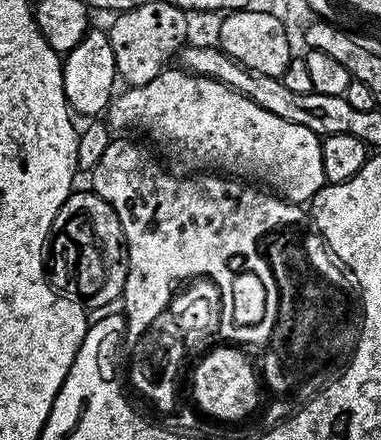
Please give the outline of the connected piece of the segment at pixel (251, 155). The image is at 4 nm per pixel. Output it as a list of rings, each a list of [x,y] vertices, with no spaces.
[[[183,68],[175,69],[163,69],[145,86],[129,85],[124,91],[121,89],[106,111],[109,127],[120,129],[120,132],[132,132],[128,130],[135,126],[145,130],[160,145],[159,153],[168,157],[171,173],[191,176],[197,172],[219,172],[259,184],[288,202],[311,203],[313,196],[326,184],[322,172],[321,135],[310,132],[310,128],[302,128],[300,124],[290,124],[290,120],[282,120],[282,116],[274,116],[274,112],[266,112],[266,108],[254,104],[254,100],[218,80],[201,77]]]

